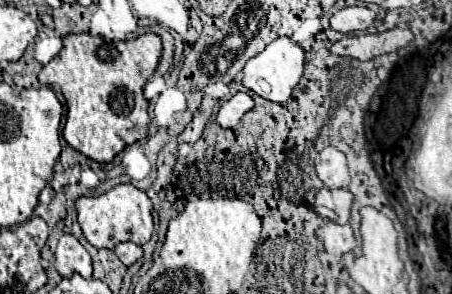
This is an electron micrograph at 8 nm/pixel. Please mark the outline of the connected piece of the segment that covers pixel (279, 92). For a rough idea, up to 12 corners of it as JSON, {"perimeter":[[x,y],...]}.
{"perimeter":[[284,36],[244,64],[240,84],[286,102],[304,50]]}

